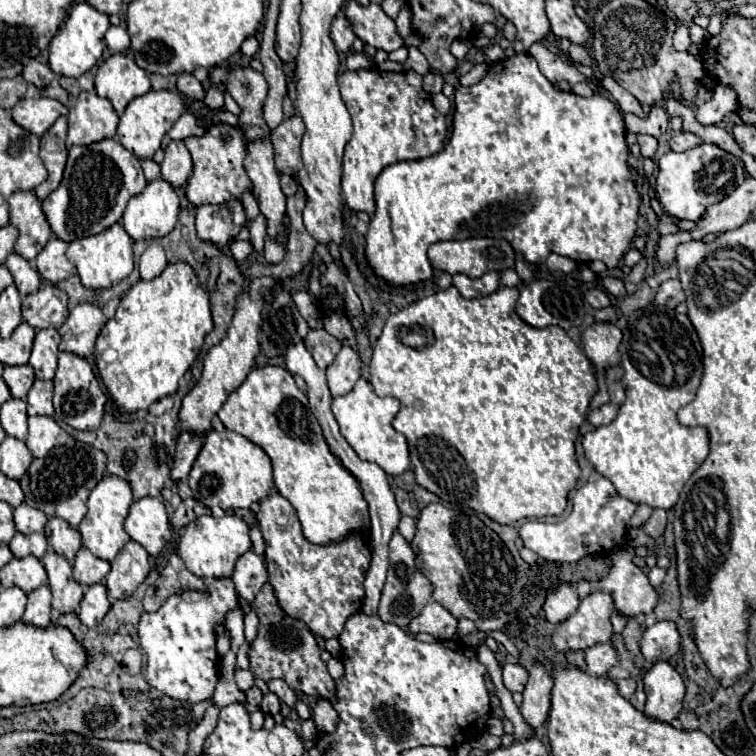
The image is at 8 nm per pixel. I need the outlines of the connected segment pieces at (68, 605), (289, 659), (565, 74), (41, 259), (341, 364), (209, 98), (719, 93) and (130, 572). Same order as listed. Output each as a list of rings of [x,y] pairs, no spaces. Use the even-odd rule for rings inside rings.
[[[54,550],[46,552],[42,564],[48,574],[52,608],[56,608],[62,614],[74,612],[82,600],[82,586],[72,578],[72,564]]]
[[[266,582],[262,586],[262,590],[258,592],[258,596],[254,600],[254,610],[260,618],[260,626],[258,626],[258,634],[248,650],[252,676],[260,678],[264,682],[280,678],[288,686],[292,686],[292,690],[296,690],[296,692],[302,692],[306,696],[330,698],[334,702],[336,682],[320,658],[320,646],[316,642],[316,636],[310,632],[310,628],[304,622],[288,616],[280,608],[270,582]]]
[[[534,42],[528,50],[538,66],[540,72],[550,80],[550,82],[568,82],[568,84],[576,84],[576,82],[594,82],[594,78],[586,78],[584,74],[580,74],[572,64],[568,64],[564,58],[560,58],[558,54],[550,52],[542,42]]]
[[[52,238],[44,246],[44,250],[36,256],[38,274],[52,284],[56,284],[60,280],[66,280],[72,274],[76,274],[76,268],[66,258],[66,248],[68,248],[66,242],[62,242],[58,238]]]
[[[342,346],[338,356],[326,370],[326,378],[328,378],[332,396],[348,394],[360,376],[362,376],[362,360],[358,352],[350,346]]]
[[[210,84],[206,88],[204,102],[206,102],[208,108],[222,108],[224,106],[224,92],[222,92],[222,88],[216,86],[216,84]]]
[[[716,86],[712,92],[712,98],[706,100],[702,106],[696,108],[696,118],[704,126],[720,122],[728,112],[734,112],[738,108],[738,98],[732,86]]]
[[[128,542],[112,560],[112,570],[106,576],[108,594],[114,600],[130,598],[150,572],[148,552],[138,542]]]

